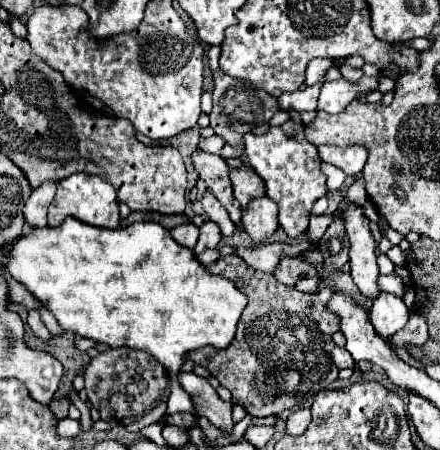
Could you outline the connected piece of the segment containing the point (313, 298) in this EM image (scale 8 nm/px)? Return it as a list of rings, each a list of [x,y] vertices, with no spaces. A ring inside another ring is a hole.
[[[238,255],[220,257],[214,265],[208,265],[208,271],[232,279],[246,293],[248,305],[228,349],[204,347],[192,351],[188,357],[196,365],[206,367],[222,387],[230,389],[232,403],[242,405],[252,417],[270,417],[282,411],[310,407],[314,395],[338,379],[338,369],[330,357],[330,351],[336,347],[332,335],[338,331],[338,319],[326,309],[334,287],[322,281],[320,293],[300,293],[278,283],[272,273],[248,267]]]

